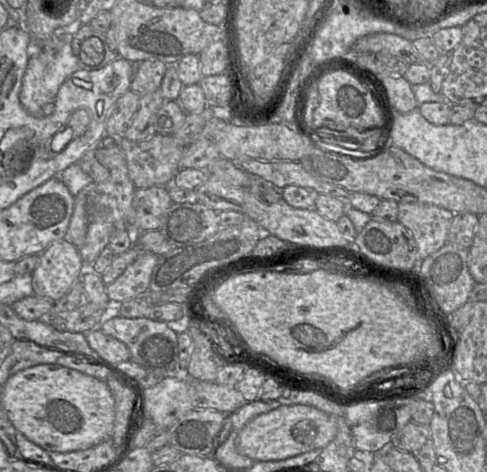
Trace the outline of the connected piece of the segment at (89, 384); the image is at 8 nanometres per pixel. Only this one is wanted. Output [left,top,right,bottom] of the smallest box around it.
[1,363,115,451]

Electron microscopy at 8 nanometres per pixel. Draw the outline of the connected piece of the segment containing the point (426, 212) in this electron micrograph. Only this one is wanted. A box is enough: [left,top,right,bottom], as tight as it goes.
[397,203,454,260]

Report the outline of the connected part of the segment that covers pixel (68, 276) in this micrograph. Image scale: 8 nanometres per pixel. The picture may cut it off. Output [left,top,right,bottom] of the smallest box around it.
[31,239,85,302]

